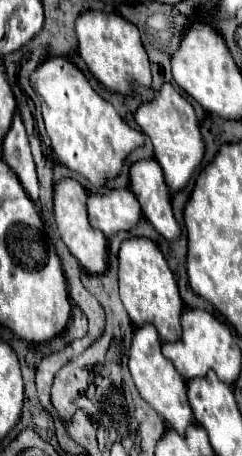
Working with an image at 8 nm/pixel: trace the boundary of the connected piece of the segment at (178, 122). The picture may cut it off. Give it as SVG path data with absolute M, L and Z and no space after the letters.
M164 84L150 104L142 104L138 108L134 118L140 130L148 134L154 144L154 158L162 166L166 184L170 186L174 194L180 192L190 180L196 166L202 162L202 156L206 150L202 142L202 134L200 134L200 124L198 124L192 104L176 88L172 88L170 84Z

